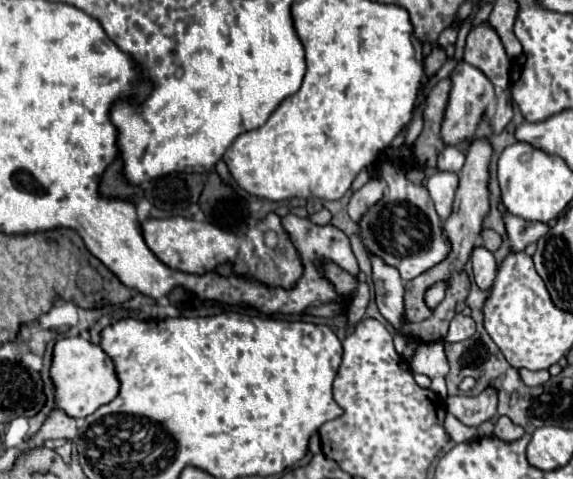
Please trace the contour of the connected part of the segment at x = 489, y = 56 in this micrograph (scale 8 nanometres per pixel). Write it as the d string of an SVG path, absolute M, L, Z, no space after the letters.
M487 21L469 31L463 61L479 67L495 85L497 93L509 87L511 61L501 45L501 39L497 37L497 31Z

